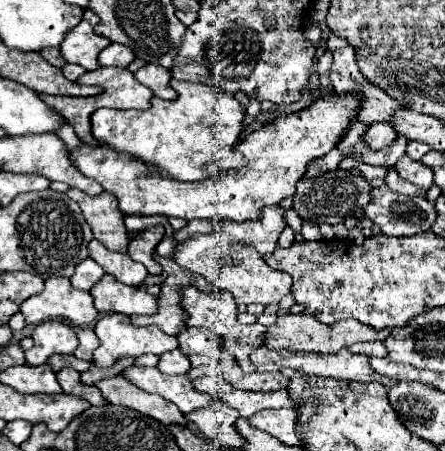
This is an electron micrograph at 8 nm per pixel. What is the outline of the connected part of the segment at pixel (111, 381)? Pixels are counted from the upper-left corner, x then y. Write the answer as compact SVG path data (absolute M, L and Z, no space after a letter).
M122 376L106 378L106 380L98 382L96 386L100 388L100 392L104 394L104 398L110 404L130 406L162 424L182 424L182 426L188 424L186 416L172 402L166 402L166 400L158 398L156 394L148 394L148 392L140 390L138 386L134 386L130 380L122 378Z

